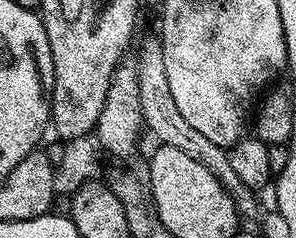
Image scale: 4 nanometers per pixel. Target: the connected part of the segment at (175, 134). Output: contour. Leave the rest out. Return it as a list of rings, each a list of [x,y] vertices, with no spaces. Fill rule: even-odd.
[[[152,36],[152,39],[143,42],[135,65],[138,70],[139,105],[142,106],[144,125],[147,131],[152,132],[160,144],[175,146],[180,150],[185,150],[186,154],[192,158],[197,158],[198,162],[206,166],[222,182],[224,188],[234,198],[236,211],[241,217],[246,220],[254,216],[256,218],[260,212],[255,198],[257,195],[253,189],[248,188],[242,182],[231,167],[227,149],[218,146],[210,138],[203,137],[179,113],[178,106],[174,103],[174,96],[170,91],[170,82],[166,79],[165,55],[162,54],[162,48],[157,37]]]

